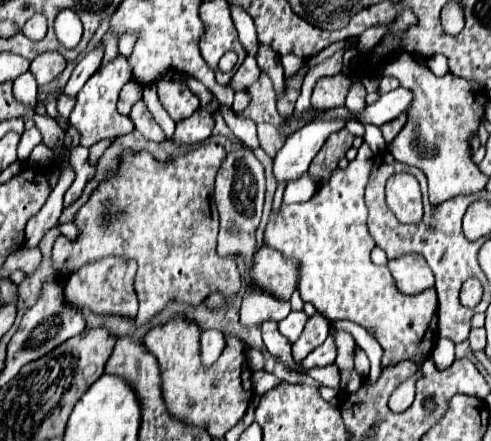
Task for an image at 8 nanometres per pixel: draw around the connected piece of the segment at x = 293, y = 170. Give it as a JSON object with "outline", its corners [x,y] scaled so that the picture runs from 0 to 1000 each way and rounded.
{"outline":[[[650,272],[621,281],[617,290],[597,299],[556,363],[560,413],[589,417],[597,408],[609,408],[625,390],[633,363],[642,358],[666,308],[695,290],[699,290],[695,272],[678,272],[678,277]]]}

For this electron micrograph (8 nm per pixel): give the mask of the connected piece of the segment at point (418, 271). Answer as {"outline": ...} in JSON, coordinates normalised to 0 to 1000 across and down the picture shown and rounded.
{"outline":[[[825,576],[809,590],[792,590],[792,612],[809,639],[809,653],[825,667],[849,667],[886,644],[882,617],[857,576]]]}

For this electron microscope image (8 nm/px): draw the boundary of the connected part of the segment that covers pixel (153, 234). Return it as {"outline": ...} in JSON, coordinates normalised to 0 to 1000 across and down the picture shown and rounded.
{"outline":[[[426,322],[389,340],[377,354],[356,358],[352,367],[324,367],[299,340],[267,340],[255,336],[242,354],[242,381],[230,395],[218,395],[214,408],[185,435],[181,454],[153,485],[149,503],[161,517],[161,535],[141,544],[120,535],[108,558],[108,612],[112,621],[145,626],[165,603],[218,585],[246,580],[275,590],[283,599],[283,621],[275,635],[275,658],[283,671],[283,707],[275,721],[275,739],[287,744],[303,735],[312,717],[320,717],[344,685],[369,685],[385,694],[409,689],[422,671],[446,662],[454,680],[470,680],[491,653],[491,626],[479,608],[479,580],[446,580],[442,576],[442,526],[446,526],[446,481],[434,458],[434,422],[442,385],[450,381],[450,363],[458,363],[462,345],[454,331]]]}

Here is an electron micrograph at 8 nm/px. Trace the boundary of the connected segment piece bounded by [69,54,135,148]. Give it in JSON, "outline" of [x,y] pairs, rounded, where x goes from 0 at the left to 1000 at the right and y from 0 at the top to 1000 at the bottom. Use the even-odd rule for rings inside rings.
{"outline":[[[238,122],[238,132],[230,141],[222,141],[218,150],[210,150],[198,168],[189,168],[173,195],[165,200],[165,209],[157,213],[157,236],[141,263],[141,277],[149,286],[157,286],[165,295],[165,331],[181,336],[185,327],[210,317],[210,313],[234,313],[242,304],[259,304],[275,295],[275,281],[263,263],[242,259],[238,249],[238,222],[242,222],[242,204],[267,181],[267,159],[255,132],[246,132]]]}

